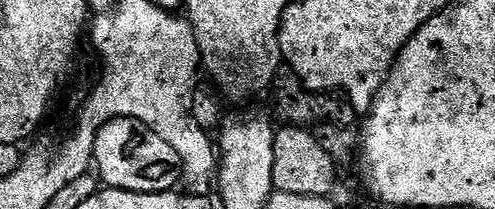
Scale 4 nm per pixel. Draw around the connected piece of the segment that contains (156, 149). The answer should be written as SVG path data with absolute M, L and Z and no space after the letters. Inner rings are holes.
M118 118L102 126L94 142L92 159L99 179L109 188L127 192L170 192L182 180L180 159L174 146L162 142L150 126L134 118Z

